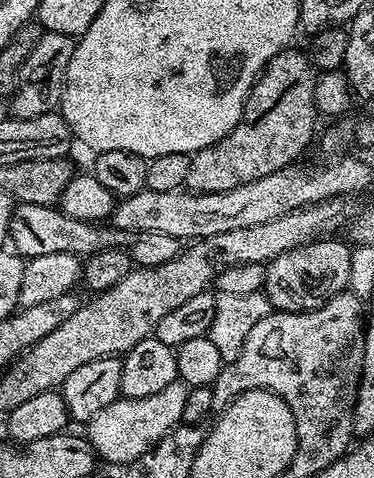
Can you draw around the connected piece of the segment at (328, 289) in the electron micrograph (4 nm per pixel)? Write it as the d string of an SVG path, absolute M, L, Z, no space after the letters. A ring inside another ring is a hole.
M329 236L294 248L267 263L262 291L270 306L280 312L302 312L318 308L334 296L345 293L349 289L353 247L344 242Z

